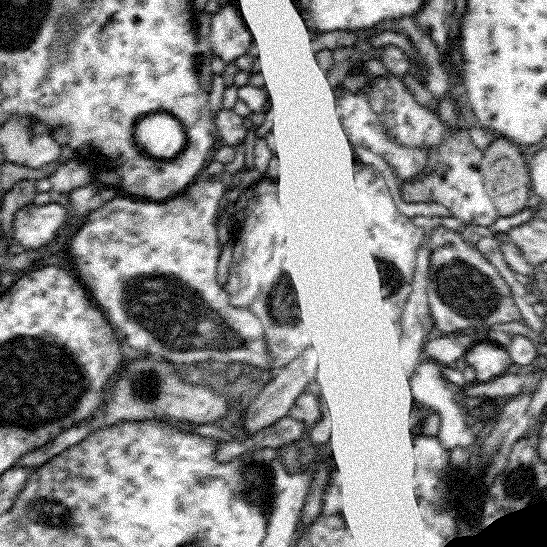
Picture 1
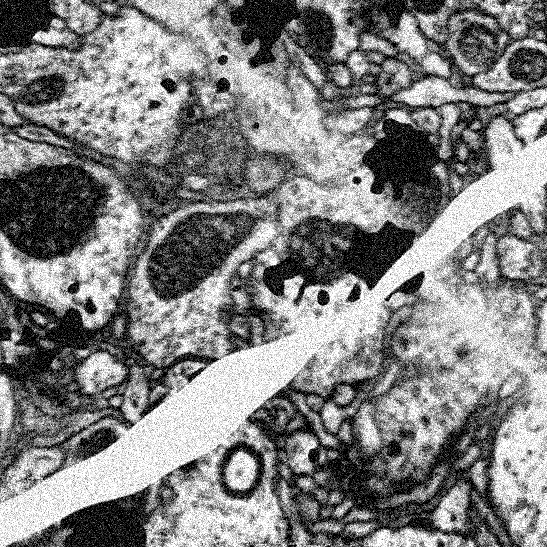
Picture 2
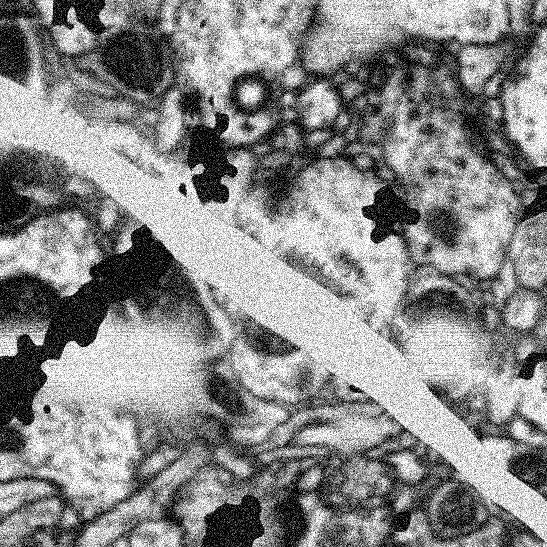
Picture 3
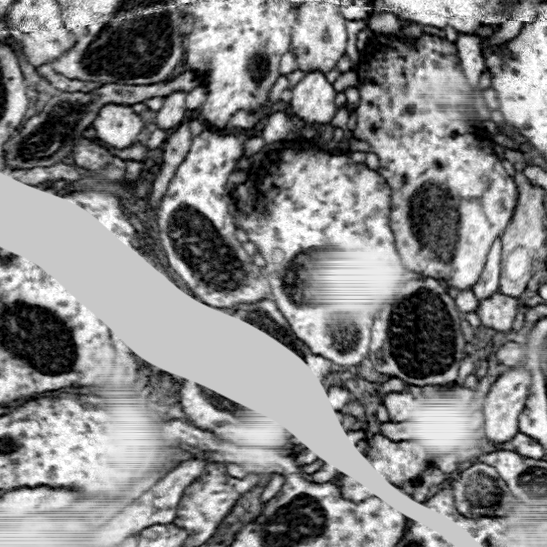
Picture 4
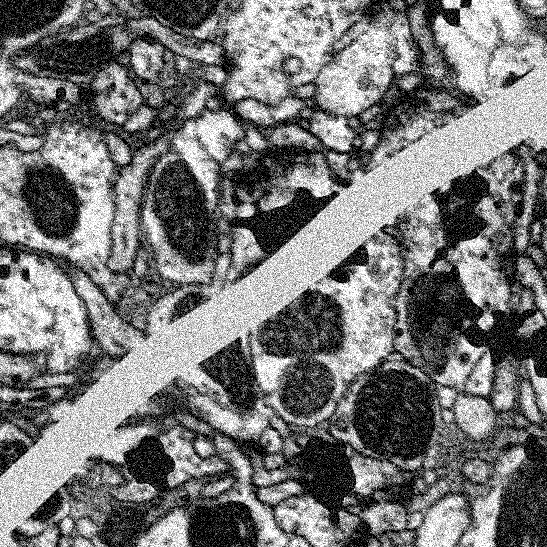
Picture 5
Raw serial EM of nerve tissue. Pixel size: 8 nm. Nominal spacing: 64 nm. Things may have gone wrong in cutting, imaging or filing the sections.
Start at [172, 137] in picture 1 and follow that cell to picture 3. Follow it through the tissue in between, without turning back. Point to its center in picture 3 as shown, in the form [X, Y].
[249, 94]

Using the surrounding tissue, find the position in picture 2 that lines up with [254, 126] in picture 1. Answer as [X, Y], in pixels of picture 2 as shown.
[328, 450]

